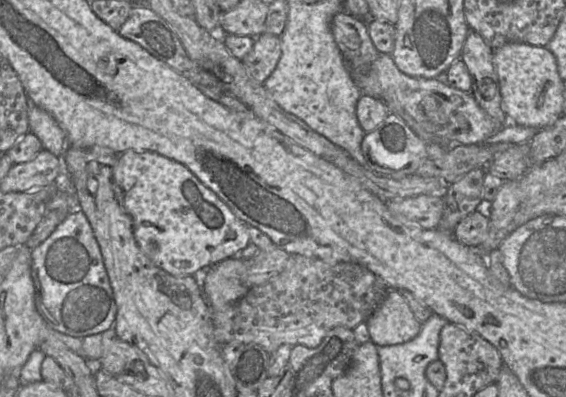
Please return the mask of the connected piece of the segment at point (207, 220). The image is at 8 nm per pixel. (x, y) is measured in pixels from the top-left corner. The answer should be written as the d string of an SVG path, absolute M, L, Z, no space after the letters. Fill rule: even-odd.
M147 150L118 154L113 189L117 201L131 217L139 248L170 275L200 275L250 244L247 225L187 167L170 158Z

